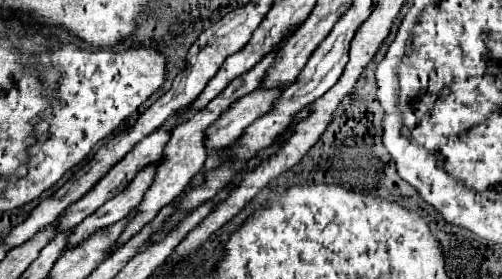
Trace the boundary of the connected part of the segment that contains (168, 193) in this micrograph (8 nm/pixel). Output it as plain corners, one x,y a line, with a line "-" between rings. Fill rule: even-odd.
274,52
274,54
268,54
268,56
266,56
262,62
258,62
252,70
248,70
246,74
238,76
236,80
232,80
232,82
224,88
224,92
220,92
220,94
218,94
204,110
200,110
194,118
190,118
188,122
184,122
184,124
180,124
178,128
174,128
174,134
170,136
170,142
168,142
168,146
166,146
166,150
162,152
162,158
158,160
156,174
154,174
154,182
150,184
150,190
146,190
142,202
140,202
138,208
136,208
134,218
128,220
128,224
126,224
124,232
120,234
118,242
114,242
114,246
108,250
110,254
112,254
120,244
126,244
130,238
134,238
134,234
138,234
138,230
142,230
142,226
146,226
146,224
150,224
150,222
154,220
154,216
158,214
158,210
162,210
164,206
168,206
170,202
174,202
174,198
178,198
178,196
186,190
186,186
190,184
190,178
194,178
194,176
204,168
202,162
206,162
204,130
206,130
214,120
218,120
218,116
222,114
222,110
226,110
226,106
230,106
230,104
236,102
238,98
242,98
242,96
254,92
254,90
260,86
260,78
264,76
264,72
268,70
268,66
272,64
274,56
276,56
276,52

